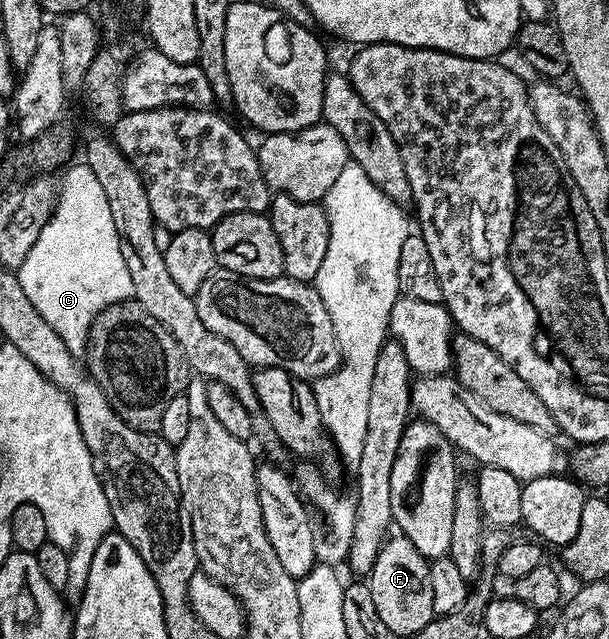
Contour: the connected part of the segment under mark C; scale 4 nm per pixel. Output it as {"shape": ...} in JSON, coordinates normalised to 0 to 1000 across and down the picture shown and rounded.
{"shape":[[[136,255],[113,257],[102,272],[105,285],[95,290],[92,327],[69,355],[62,380],[43,399],[30,432],[49,474],[62,480],[62,493],[95,518],[115,551],[130,554],[143,541],[144,520],[159,493],[187,474],[212,469],[217,444],[161,274]]]}

